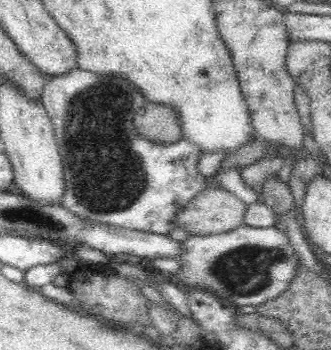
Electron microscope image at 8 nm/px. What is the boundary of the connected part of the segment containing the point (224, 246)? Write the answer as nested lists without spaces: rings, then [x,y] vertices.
[[[244,223],[226,233],[203,236],[191,234],[182,242],[182,255],[178,255],[178,259],[181,268],[174,273],[174,276],[178,280],[179,287],[202,288],[212,291],[224,303],[240,305],[240,307],[244,307],[244,305],[258,306],[276,299],[278,295],[282,295],[282,291],[286,291],[286,287],[294,279],[298,267],[303,265],[284,229],[276,226],[252,227]]]

